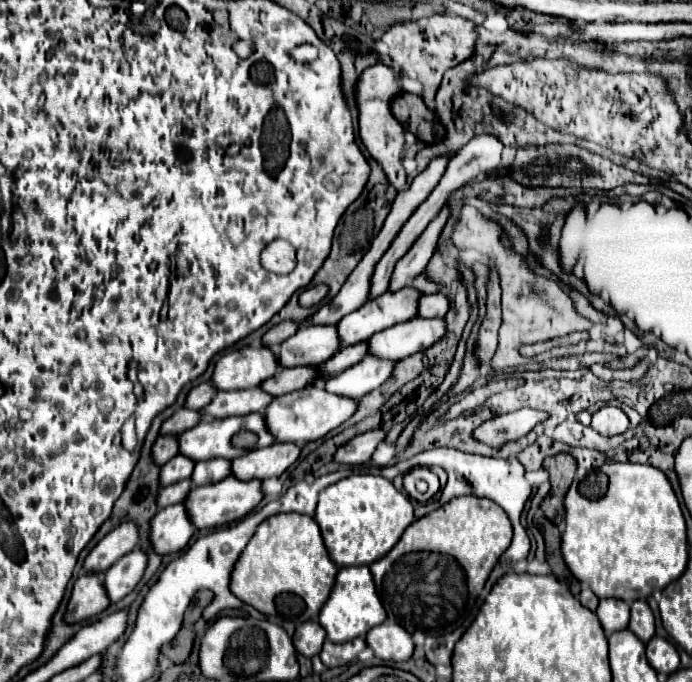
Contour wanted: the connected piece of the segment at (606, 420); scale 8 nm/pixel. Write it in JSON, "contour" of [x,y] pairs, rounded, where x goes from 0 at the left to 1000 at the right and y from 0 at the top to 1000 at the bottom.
{"contour":[[[890,595],[867,598],[855,613],[855,628],[870,639],[890,639],[905,633],[910,625],[908,610]]]}

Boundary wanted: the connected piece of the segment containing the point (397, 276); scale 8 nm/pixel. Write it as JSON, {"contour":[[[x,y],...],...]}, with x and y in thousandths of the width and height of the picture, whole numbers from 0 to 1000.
{"contour":[[[642,302],[642,308],[616,331],[616,337],[604,346],[604,352],[595,358],[595,364],[575,381],[569,402],[564,408],[564,425],[578,425],[581,419],[590,419],[598,405],[604,405],[616,387],[621,384],[630,355],[645,331],[645,323],[650,320],[650,305]]]}

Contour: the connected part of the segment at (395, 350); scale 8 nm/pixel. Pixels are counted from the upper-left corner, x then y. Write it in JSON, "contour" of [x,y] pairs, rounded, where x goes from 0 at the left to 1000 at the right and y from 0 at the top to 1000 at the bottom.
{"contour":[[[595,466],[592,472],[578,472],[575,478],[564,478],[546,490],[540,490],[535,496],[535,519],[546,522],[546,525],[558,525],[558,528],[581,528],[590,525],[595,519],[613,516],[621,507],[627,507],[630,501],[636,501],[645,493],[645,472],[633,469],[633,466]]]}

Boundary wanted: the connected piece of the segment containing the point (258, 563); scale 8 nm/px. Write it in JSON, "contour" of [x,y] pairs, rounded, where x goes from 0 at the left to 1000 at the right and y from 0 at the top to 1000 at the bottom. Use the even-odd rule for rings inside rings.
{"contour":[[[399,754],[384,760],[361,789],[332,850],[335,868],[387,906],[408,906],[425,915],[457,909],[474,880],[488,830],[477,821],[462,774],[454,760],[434,754]]]}

